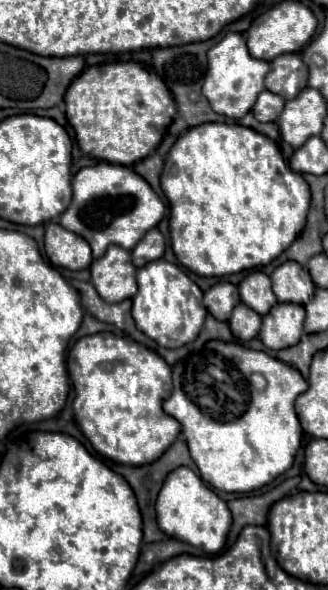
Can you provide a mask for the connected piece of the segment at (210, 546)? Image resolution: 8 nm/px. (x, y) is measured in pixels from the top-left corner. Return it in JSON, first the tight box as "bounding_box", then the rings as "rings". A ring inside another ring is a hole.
{"bounding_box":[156,467,232,553],"rings":[[[178,467],[168,473],[156,499],[156,515],[160,531],[184,543],[190,543],[204,553],[220,553],[232,525],[228,505],[212,489],[208,489],[190,467]]]}

